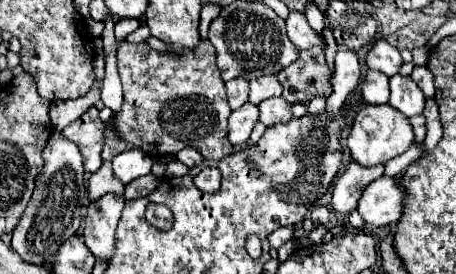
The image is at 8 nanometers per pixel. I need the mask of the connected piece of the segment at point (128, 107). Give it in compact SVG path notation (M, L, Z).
M208 39L198 47L166 55L154 51L146 43L118 45L118 73L124 89L122 109L114 115L116 135L106 131L104 161L112 161L116 153L138 147L152 157L176 155L184 147L198 149L204 159L222 159L234 153L228 141L228 117L232 109L226 101L226 85L216 67L216 51Z

